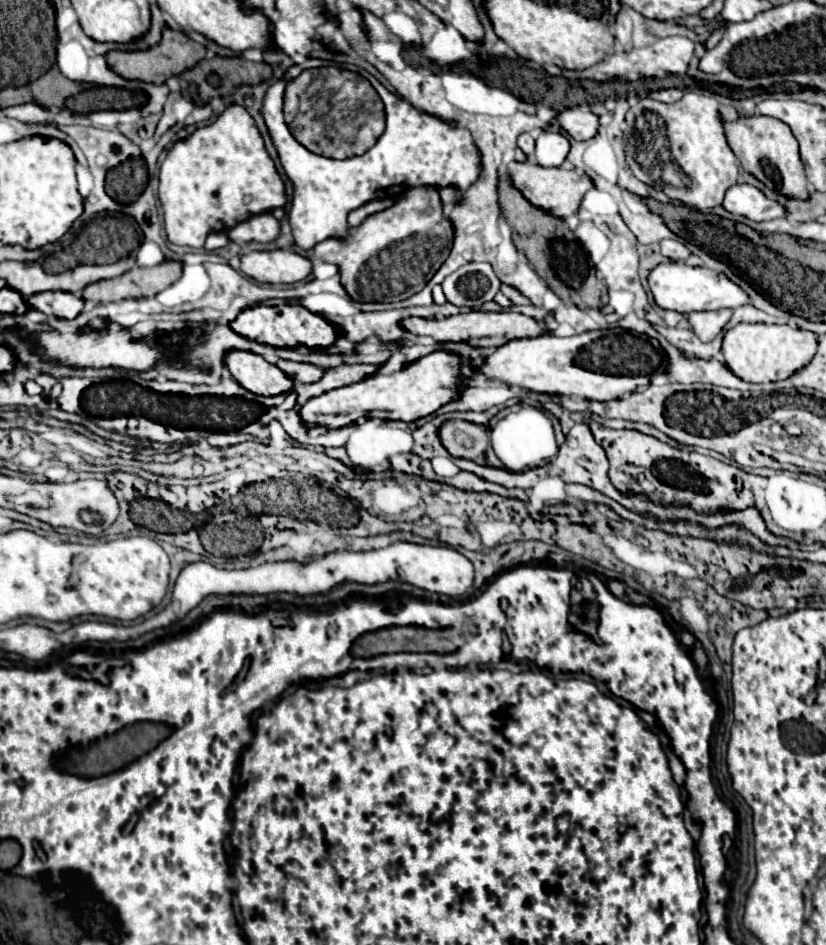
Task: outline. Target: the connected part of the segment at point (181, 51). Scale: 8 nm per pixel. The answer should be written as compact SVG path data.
M165 29L163 31L163 39L157 47L151 47L147 51L133 51L133 53L127 53L127 51L111 51L105 55L107 59L107 67L117 73L119 77L127 79L127 81L133 81L133 79L139 79L139 81L145 81L145 83L155 83L155 85L163 85L167 79L157 79L157 75L165 75L165 77L175 77L175 75L181 75L183 71L191 69L195 63L199 63L203 57L205 57L207 49L191 39L187 39L183 33L179 31L173 31L173 29Z

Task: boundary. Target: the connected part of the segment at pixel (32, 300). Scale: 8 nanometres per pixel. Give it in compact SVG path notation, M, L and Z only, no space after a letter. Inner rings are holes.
M45 291L45 293L37 293L37 295L29 297L27 305L49 317L75 319L81 313L85 301L67 291Z

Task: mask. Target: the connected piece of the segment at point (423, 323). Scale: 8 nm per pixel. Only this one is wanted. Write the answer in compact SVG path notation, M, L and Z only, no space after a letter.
M469 311L463 315L453 315L443 321L437 319L421 319L421 317L407 317L401 321L401 327L415 335L415 337L433 337L437 343L469 343L474 347L499 347L511 339L523 339L523 337L537 337L543 335L545 329L539 325L539 321L525 317L515 311L505 311L505 313L481 313L481 311Z

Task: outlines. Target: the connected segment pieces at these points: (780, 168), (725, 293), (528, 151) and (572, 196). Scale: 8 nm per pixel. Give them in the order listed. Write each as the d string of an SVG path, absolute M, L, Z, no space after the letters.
M755 115L755 117L739 117L737 121L725 123L723 127L725 127L725 135L727 135L727 143L731 151L741 161L747 173L755 175L761 183L765 183L769 189L777 191L779 195L787 199L801 199L801 201L809 199L803 161L799 155L799 145L791 129L787 129L783 121L773 119L773 117Z
M667 261L667 263L661 263L655 269L651 269L647 283L649 283L655 303L661 309L671 309L671 311L677 311L683 315L687 315L691 311L707 311L707 309L723 309L723 307L737 309L737 307L749 303L749 297L745 293L741 293L741 289L735 283L727 281L727 277L723 277L723 275L715 277L705 267L689 267L689 265L683 265L677 261Z
M523 133L521 137L519 137L519 149L527 155L527 159L533 159L533 151L535 151L535 141L533 141L533 137L529 135L529 133Z
M513 161L507 165L507 175L521 193L533 193L533 205L553 217L569 217L577 211L583 195L587 189L593 187L593 181L587 175L577 175L575 171L565 171L561 167L557 169L545 169L541 165L527 161Z

